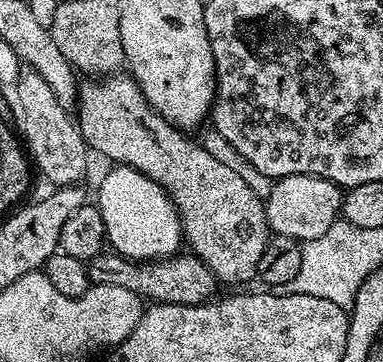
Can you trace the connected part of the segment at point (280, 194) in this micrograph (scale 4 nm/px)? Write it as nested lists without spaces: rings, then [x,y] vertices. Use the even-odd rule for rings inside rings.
[[[311,173],[288,175],[273,182],[270,194],[265,194],[266,224],[271,234],[280,237],[291,237],[303,243],[320,239],[328,227],[339,220],[342,212],[343,190],[336,183]]]

